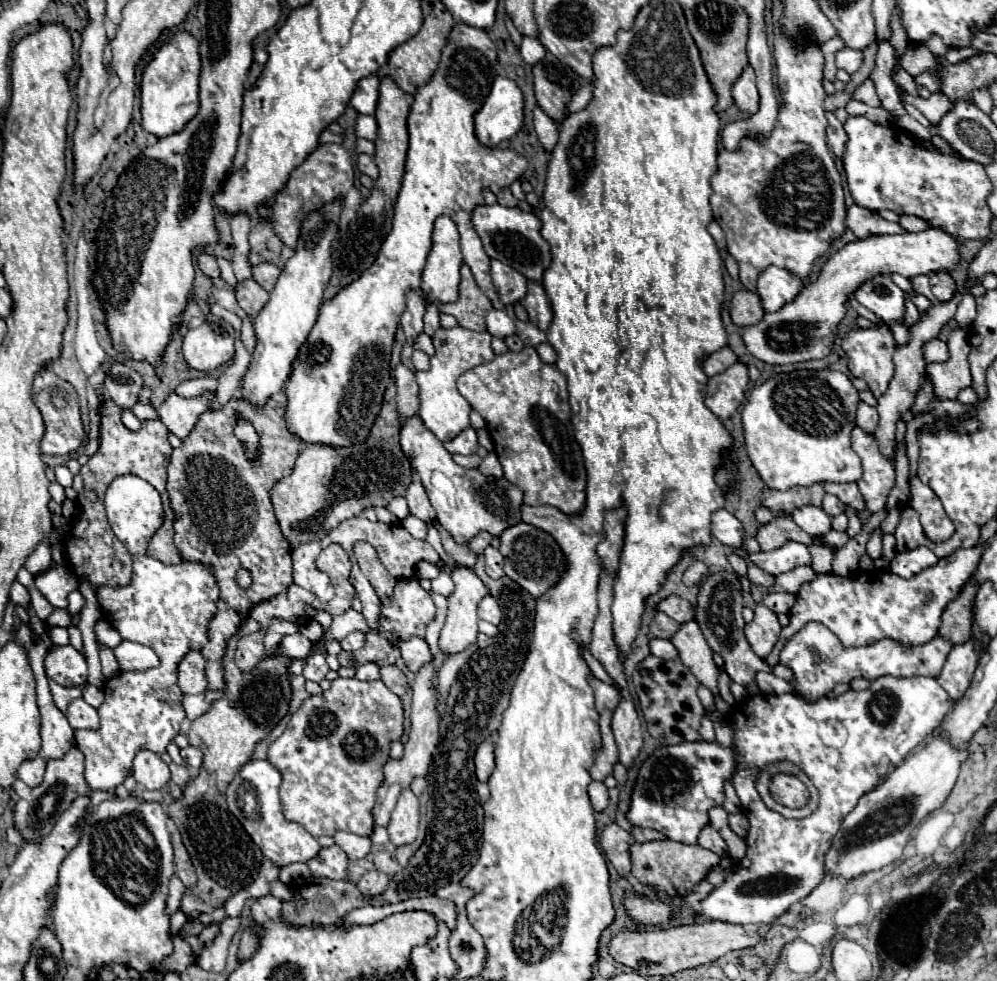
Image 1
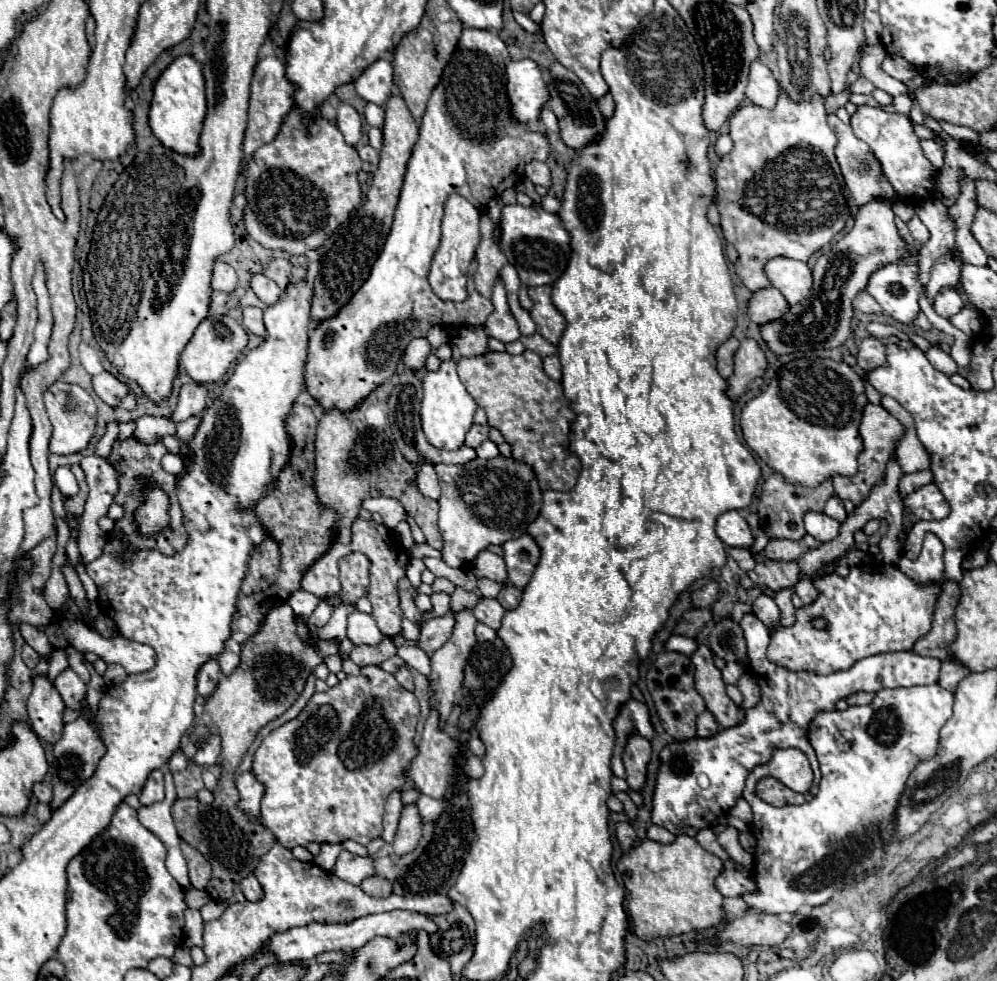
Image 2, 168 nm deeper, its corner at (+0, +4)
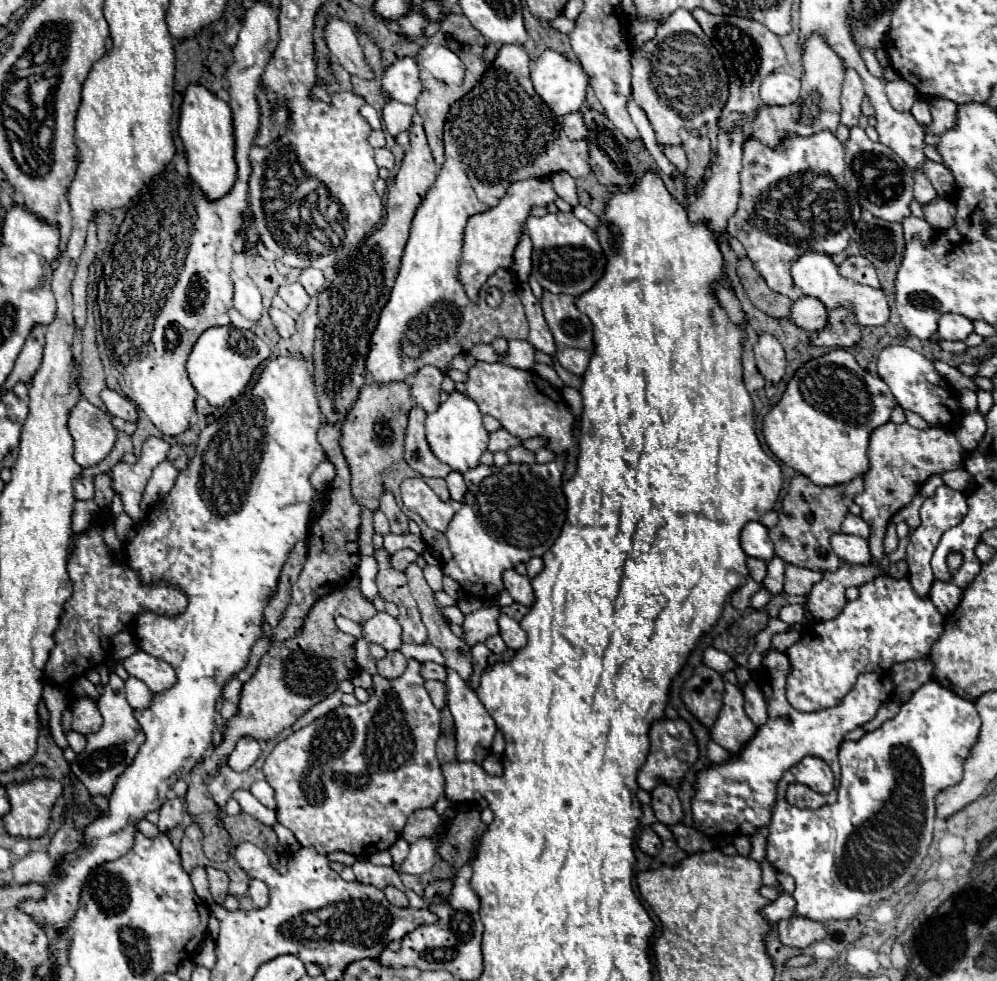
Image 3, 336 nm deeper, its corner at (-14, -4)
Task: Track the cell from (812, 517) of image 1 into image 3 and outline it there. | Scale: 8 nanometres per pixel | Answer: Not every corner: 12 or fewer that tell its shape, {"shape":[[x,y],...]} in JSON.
{"shape":[[834,534],[832,548],[842,562],[868,564],[866,538]]}

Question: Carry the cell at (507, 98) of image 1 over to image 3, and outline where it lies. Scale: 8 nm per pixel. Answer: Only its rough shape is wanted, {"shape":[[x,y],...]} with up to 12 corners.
{"shape":[[556,50],[532,66],[532,84],[556,116],[586,102],[588,74]]}

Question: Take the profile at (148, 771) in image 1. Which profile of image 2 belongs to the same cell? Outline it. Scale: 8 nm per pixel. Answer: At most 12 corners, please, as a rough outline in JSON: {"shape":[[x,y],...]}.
{"shape":[[152,770],[142,792],[142,804],[164,798],[164,778]]}

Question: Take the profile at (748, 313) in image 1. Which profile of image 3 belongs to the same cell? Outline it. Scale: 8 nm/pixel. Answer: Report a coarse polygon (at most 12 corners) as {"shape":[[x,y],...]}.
{"shape":[[818,298],[794,302],[790,320],[816,332],[828,326],[828,308]]}

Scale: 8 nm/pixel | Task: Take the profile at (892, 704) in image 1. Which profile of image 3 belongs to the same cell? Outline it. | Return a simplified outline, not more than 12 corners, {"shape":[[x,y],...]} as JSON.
{"shape":[[924,684],[842,742],[838,800],[804,758],[778,782],[768,862],[796,914],[856,918],[904,888],[934,798],[962,780],[976,706]]}

